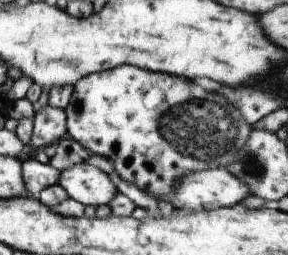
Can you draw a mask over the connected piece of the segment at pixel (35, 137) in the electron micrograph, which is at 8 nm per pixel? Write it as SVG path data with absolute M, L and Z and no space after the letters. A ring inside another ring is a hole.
M42 106L32 119L32 133L29 145L33 148L44 148L55 144L65 136L66 116L64 109Z

